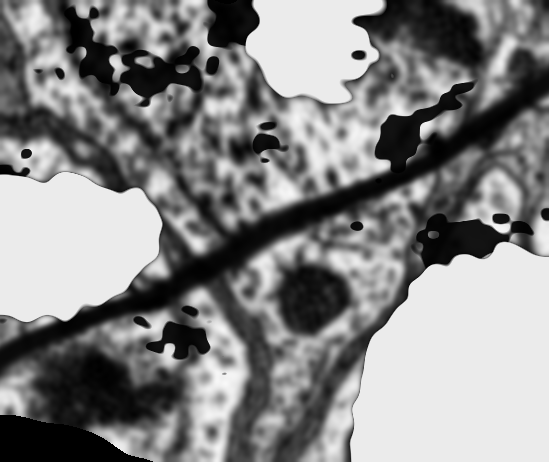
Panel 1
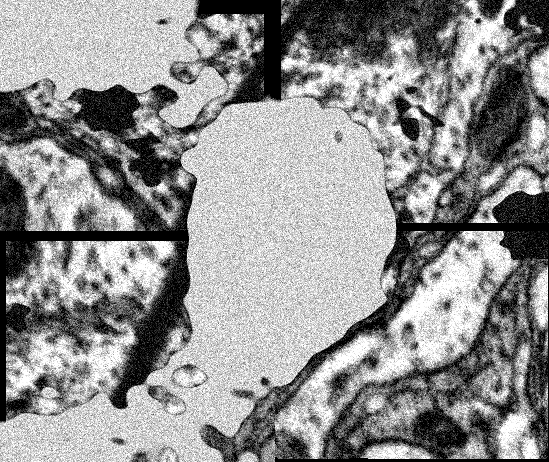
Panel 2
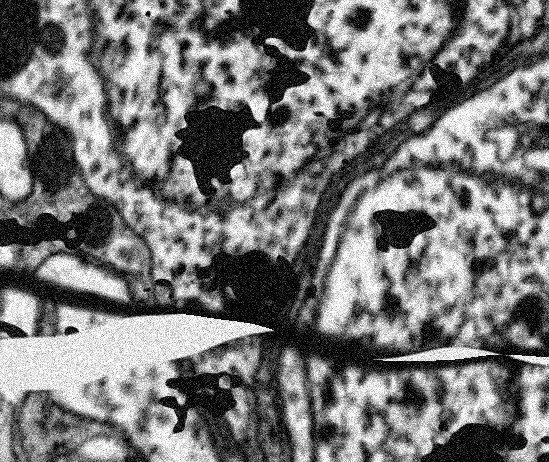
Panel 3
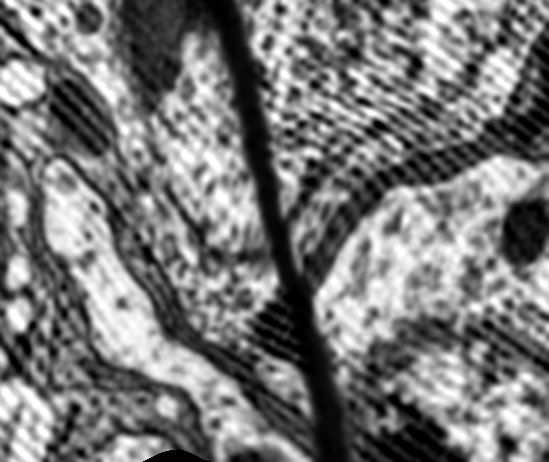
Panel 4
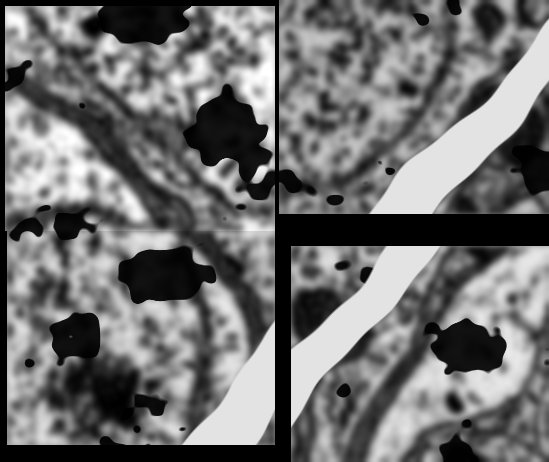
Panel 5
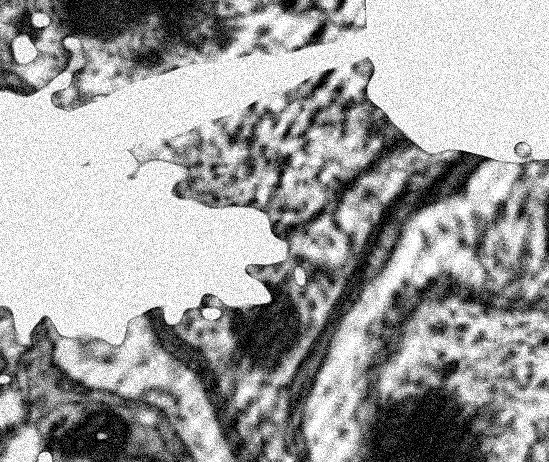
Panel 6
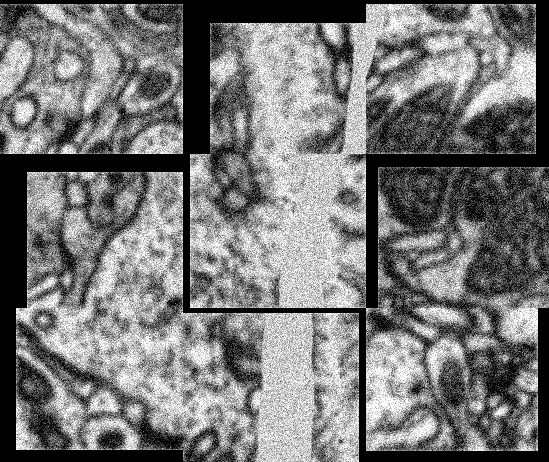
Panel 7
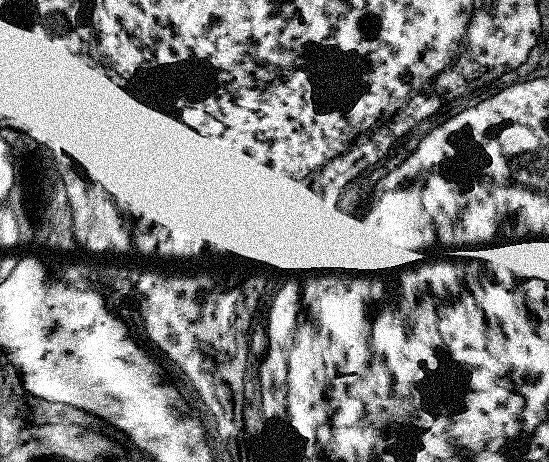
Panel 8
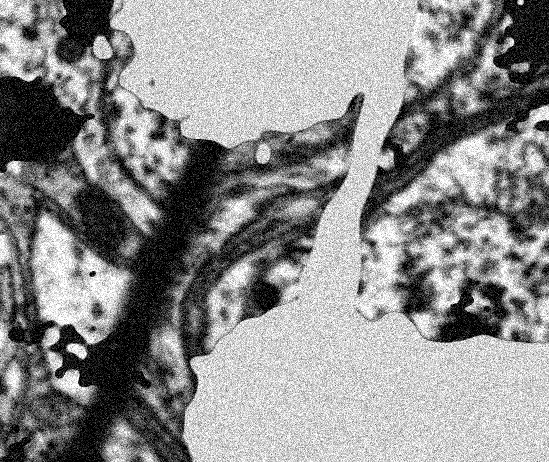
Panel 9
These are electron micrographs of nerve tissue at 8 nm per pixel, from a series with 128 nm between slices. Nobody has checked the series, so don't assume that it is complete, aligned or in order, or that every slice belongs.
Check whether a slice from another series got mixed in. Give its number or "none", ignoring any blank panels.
7

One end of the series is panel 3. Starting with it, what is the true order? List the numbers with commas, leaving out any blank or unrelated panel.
3, 8, 9, 5, 1, 6, 2, 4

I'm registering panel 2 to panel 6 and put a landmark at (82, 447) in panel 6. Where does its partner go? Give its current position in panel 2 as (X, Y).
(451, 447)

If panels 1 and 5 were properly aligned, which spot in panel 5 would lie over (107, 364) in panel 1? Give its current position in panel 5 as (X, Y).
(116, 363)

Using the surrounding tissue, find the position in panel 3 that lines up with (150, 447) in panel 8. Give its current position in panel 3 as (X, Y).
(165, 453)

